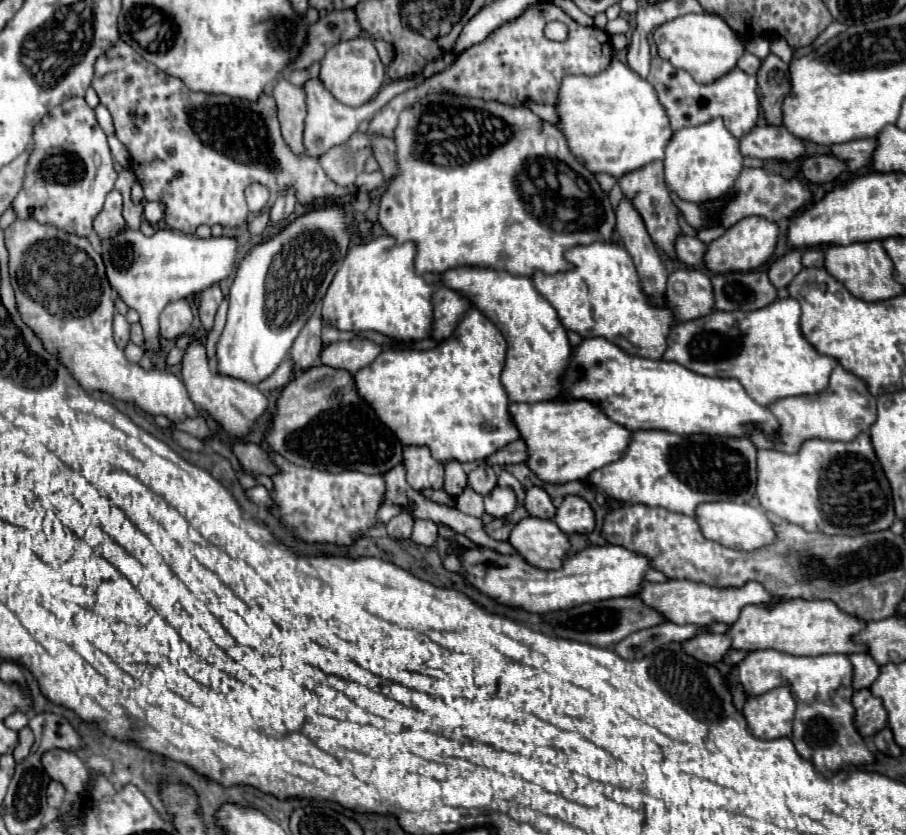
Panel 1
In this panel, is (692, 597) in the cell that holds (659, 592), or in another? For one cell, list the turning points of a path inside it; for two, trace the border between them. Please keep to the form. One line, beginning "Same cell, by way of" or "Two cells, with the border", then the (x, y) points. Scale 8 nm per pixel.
Same cell, by way of (690, 593)

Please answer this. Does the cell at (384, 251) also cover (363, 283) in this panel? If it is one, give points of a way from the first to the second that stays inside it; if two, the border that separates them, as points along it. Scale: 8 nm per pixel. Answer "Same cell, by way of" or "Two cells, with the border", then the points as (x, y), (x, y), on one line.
Same cell, by way of (368, 275)

